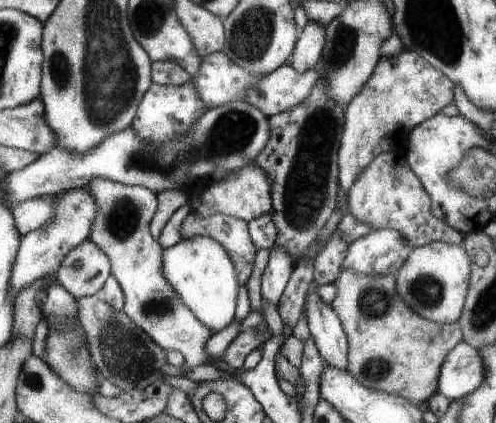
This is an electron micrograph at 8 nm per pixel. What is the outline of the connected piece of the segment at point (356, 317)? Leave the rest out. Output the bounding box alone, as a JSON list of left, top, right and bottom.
[332,270,464,405]

